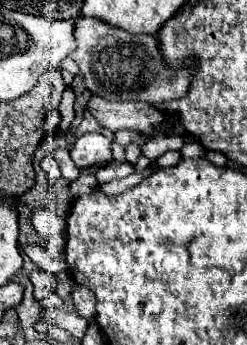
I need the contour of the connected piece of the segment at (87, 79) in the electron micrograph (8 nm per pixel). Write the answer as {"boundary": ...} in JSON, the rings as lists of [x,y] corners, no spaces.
{"boundary":[[[80,17],[74,29],[78,49],[72,59],[78,63],[86,87],[102,99],[142,101],[150,105],[168,103],[188,95],[190,81],[198,71],[196,57],[186,59],[182,65],[172,67],[166,63],[158,37],[152,35],[128,35],[120,27],[112,27],[100,19]]]}

